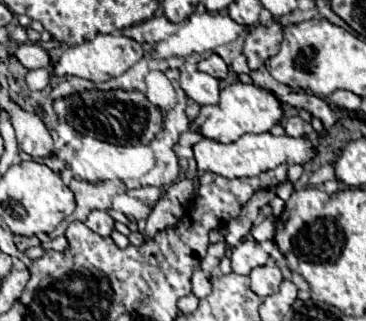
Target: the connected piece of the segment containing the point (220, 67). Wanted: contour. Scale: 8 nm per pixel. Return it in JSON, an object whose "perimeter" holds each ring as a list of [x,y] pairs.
{"perimeter":[[[210,54],[208,58],[200,60],[200,62],[196,64],[196,68],[198,68],[200,72],[206,72],[206,74],[218,78],[218,80],[224,80],[226,74],[228,74],[228,66],[224,64],[224,60],[222,60],[218,54]]]}

